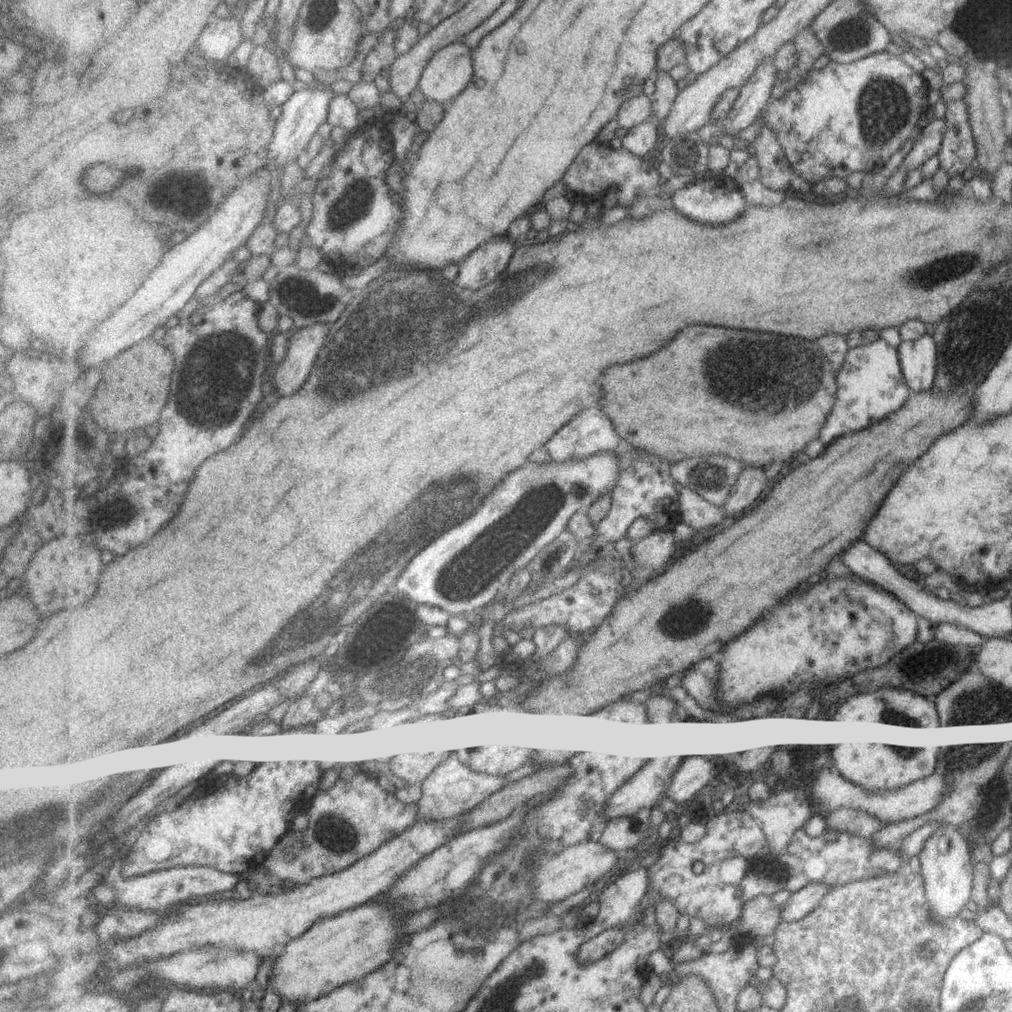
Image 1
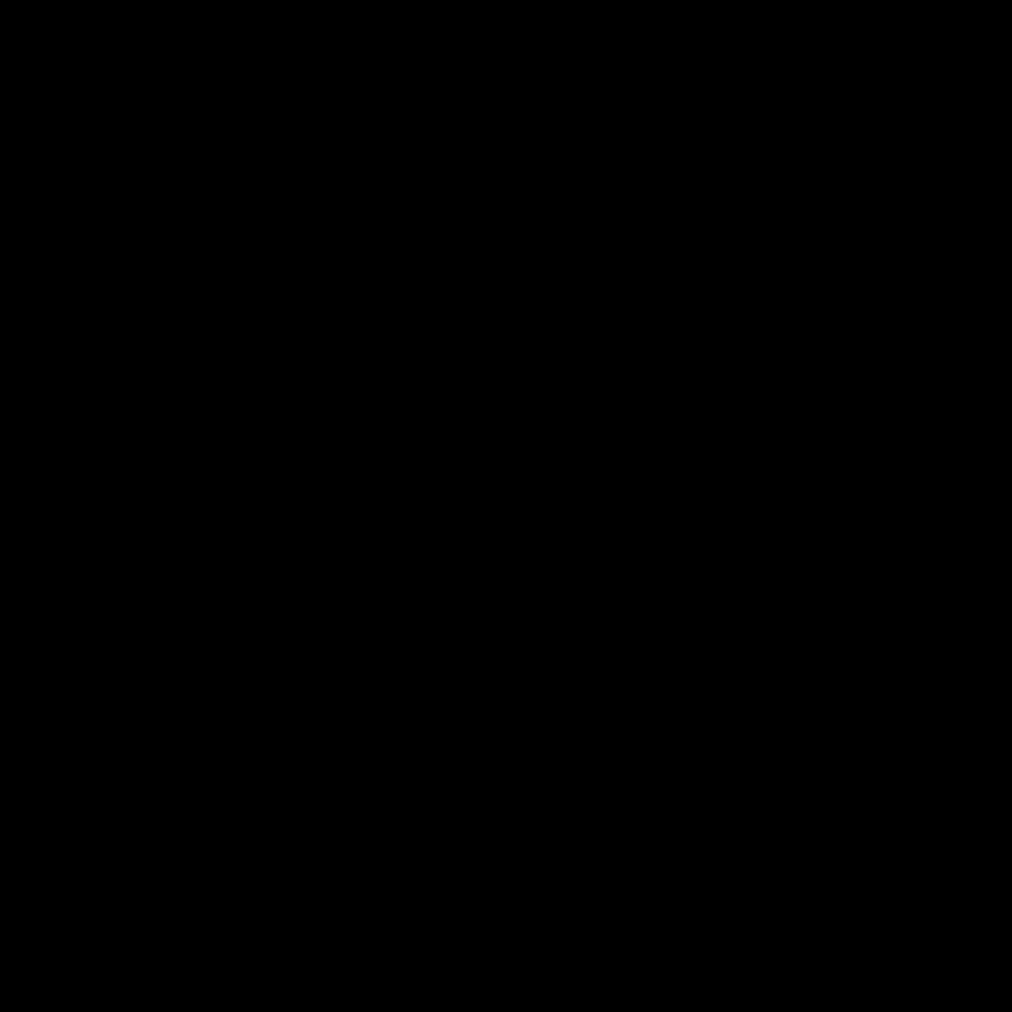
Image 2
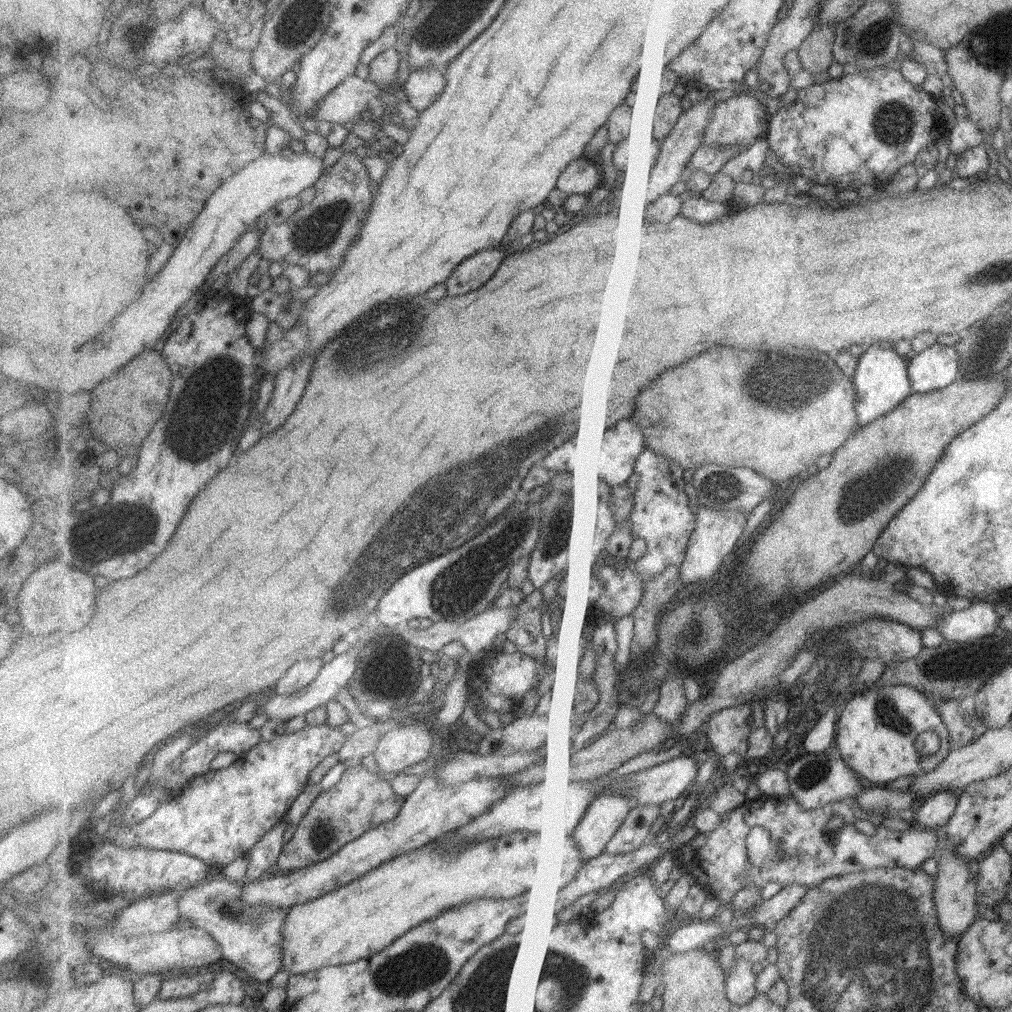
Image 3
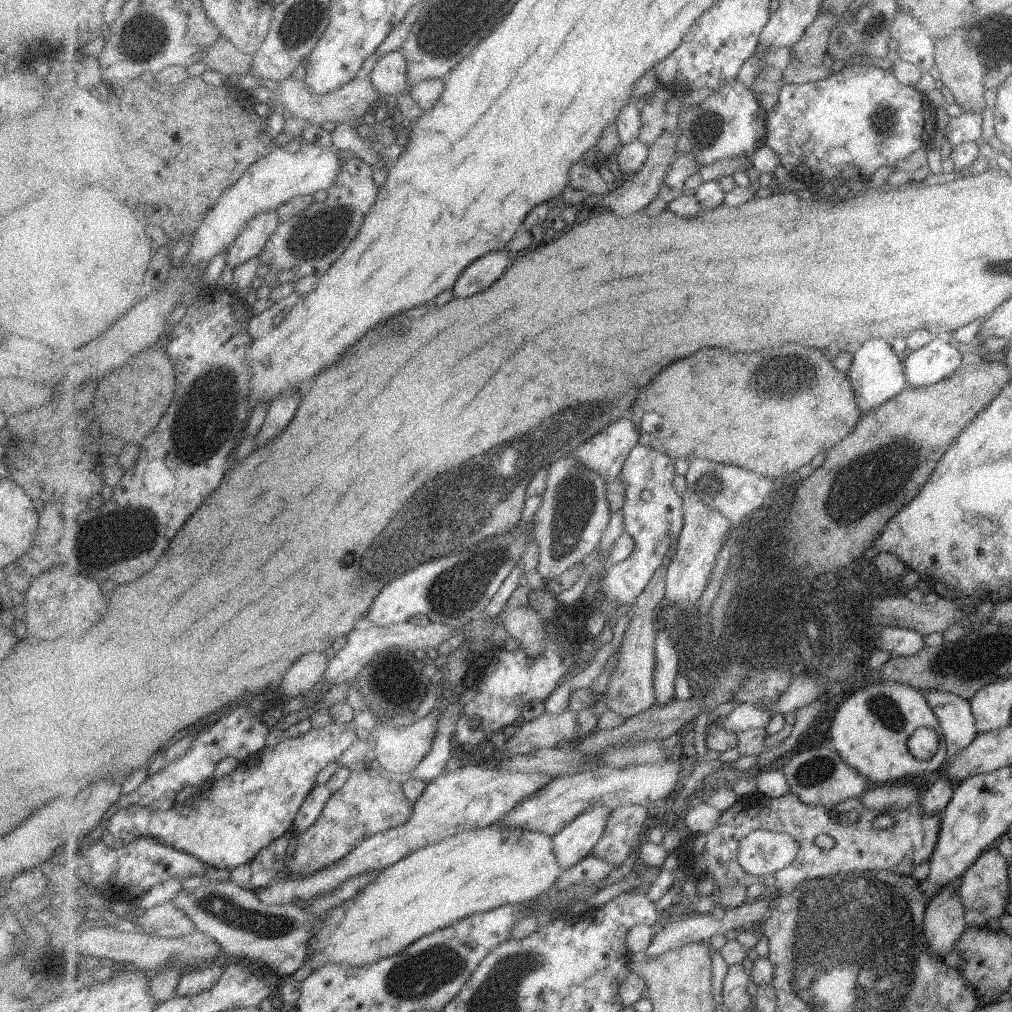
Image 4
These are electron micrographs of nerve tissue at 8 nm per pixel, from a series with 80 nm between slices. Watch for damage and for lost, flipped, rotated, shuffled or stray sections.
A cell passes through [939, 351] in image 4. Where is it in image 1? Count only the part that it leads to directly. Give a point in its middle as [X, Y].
[919, 360]

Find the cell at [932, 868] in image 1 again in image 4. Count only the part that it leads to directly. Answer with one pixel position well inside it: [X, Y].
[944, 920]

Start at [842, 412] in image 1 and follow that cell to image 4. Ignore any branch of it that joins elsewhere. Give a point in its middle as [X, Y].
[876, 372]

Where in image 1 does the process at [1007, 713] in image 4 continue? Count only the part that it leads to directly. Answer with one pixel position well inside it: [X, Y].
[1005, 663]

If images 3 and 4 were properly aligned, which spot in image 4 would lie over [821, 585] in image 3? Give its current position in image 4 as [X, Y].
[817, 584]

